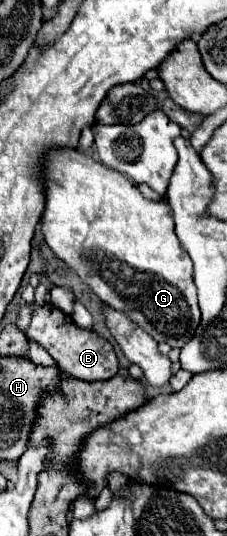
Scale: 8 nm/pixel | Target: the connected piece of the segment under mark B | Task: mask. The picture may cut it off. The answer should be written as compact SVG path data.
M33 305L33 319L27 337L45 347L49 355L55 359L55 363L61 367L61 371L71 377L85 381L107 381L115 377L119 371L119 361L111 343L105 337L97 335L95 331L77 327L69 315L55 309L53 305L43 305L43 307Z

